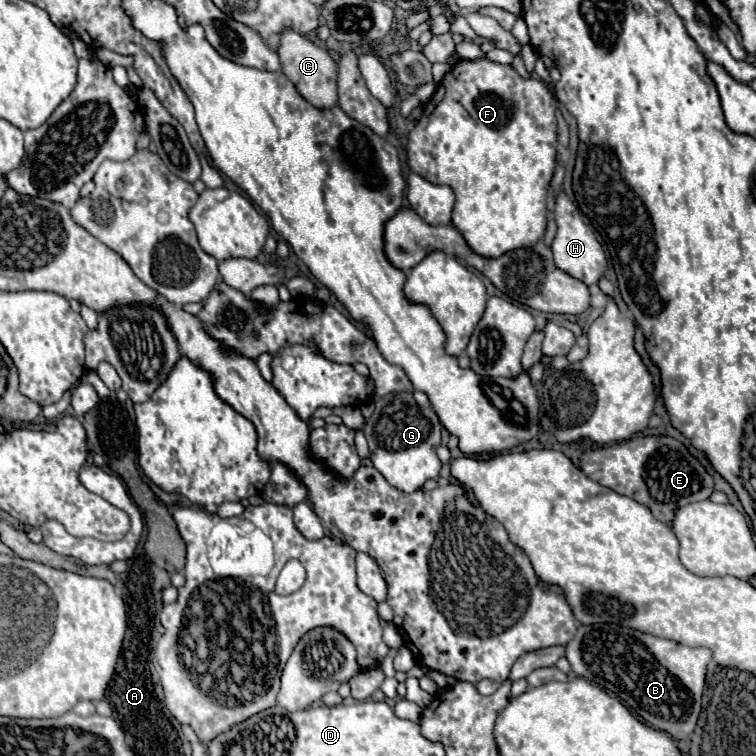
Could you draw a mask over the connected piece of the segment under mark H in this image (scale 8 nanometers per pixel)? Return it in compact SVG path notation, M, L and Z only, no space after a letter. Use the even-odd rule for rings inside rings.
M558 192L556 200L554 200L552 214L554 214L556 226L558 226L558 232L556 232L556 238L554 238L554 244L552 244L554 264L560 270L568 272L570 276L582 280L588 286L596 284L598 278L606 272L606 256L604 256L604 250L602 250L600 242L596 240L594 232L584 224L582 214L578 212L578 206L564 192Z

